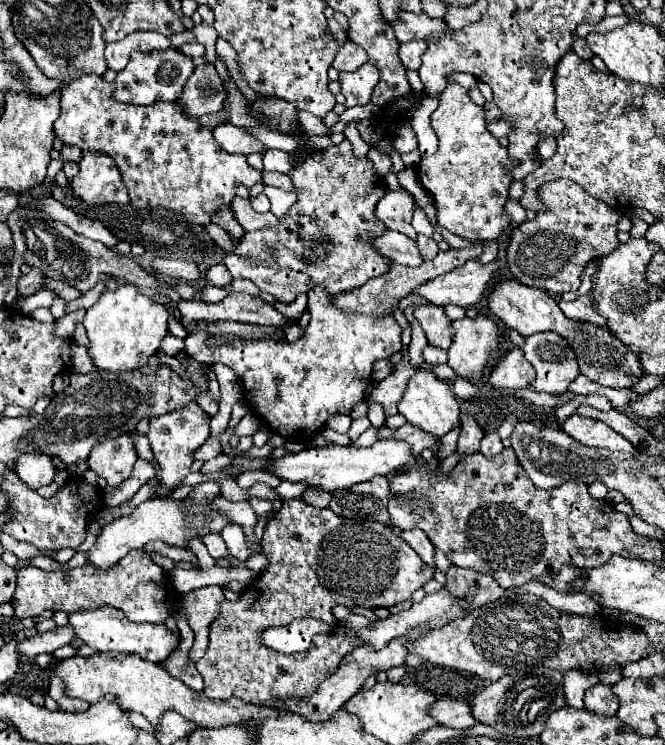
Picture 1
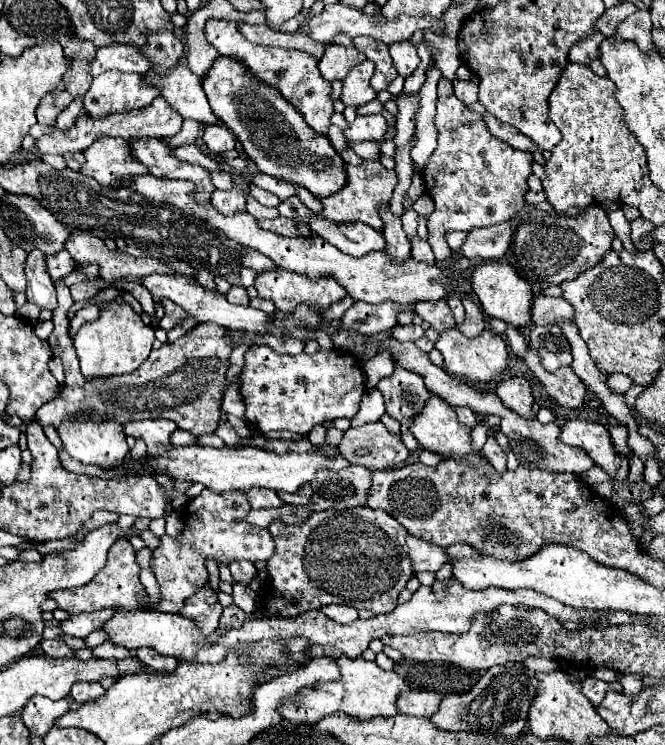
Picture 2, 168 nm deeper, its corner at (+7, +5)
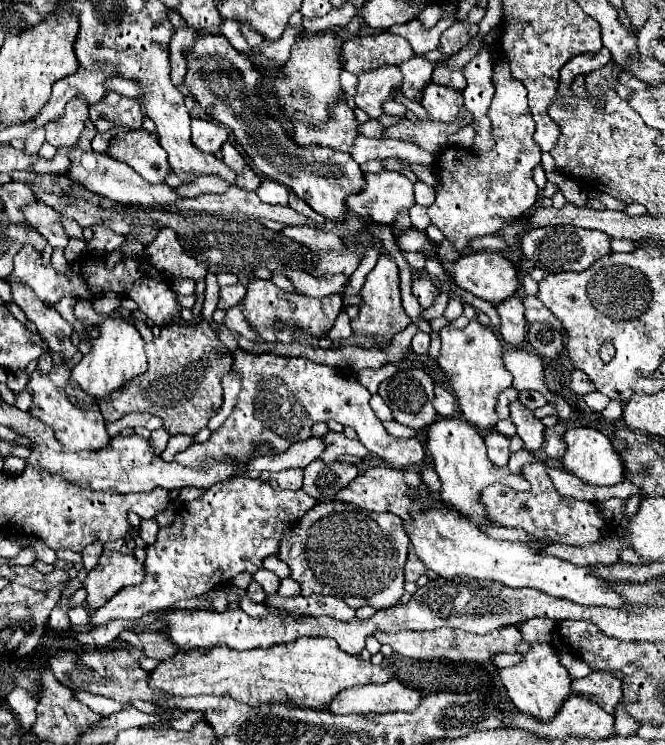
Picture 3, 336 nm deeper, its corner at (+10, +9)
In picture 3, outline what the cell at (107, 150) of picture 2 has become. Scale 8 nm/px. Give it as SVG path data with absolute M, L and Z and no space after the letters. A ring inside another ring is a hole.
M142 128L112 138L106 154L130 164L150 184L164 182L164 176L170 170L168 154L158 144L158 136Z

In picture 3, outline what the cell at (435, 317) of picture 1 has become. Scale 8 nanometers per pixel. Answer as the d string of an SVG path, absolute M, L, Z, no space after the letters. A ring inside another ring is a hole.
M416 278L416 280L412 282L412 292L414 292L414 296L416 296L416 300L418 300L418 304L420 304L422 308L430 308L430 306L436 302L436 298L438 298L440 288L438 288L432 280Z

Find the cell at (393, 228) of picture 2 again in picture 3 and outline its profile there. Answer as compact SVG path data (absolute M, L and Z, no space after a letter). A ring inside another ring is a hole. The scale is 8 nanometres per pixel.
M382 254L378 264L372 268L372 272L366 276L366 282L362 286L362 304L360 304L360 316L356 320L352 320L352 330L358 334L370 334L380 342L388 342L394 338L394 334L398 334L400 330L404 330L410 324L410 318L406 316L402 302L400 302L400 280L398 280L398 266L396 262L388 256Z

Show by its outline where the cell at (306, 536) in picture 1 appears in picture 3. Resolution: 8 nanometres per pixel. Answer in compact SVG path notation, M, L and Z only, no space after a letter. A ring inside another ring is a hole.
M322 502L308 510L298 522L292 522L282 538L276 558L290 566L290 578L300 584L300 594L324 594L342 598L350 608L372 606L376 610L398 604L404 594L404 564L410 538L404 530L404 522L392 512L368 512L348 502Z

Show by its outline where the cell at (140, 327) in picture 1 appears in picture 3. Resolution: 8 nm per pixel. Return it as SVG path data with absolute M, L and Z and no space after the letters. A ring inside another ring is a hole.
M106 318L96 328L100 330L98 338L90 338L86 332L82 334L82 342L90 344L90 352L84 354L82 360L72 368L68 386L72 388L72 384L78 384L86 394L94 398L106 398L112 390L124 386L130 378L146 372L146 342L142 340L136 326L126 322L124 318Z

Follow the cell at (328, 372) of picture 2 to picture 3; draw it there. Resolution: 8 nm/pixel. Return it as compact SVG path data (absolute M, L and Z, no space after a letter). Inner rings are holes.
M244 350L236 352L234 364L242 372L242 390L232 414L216 432L212 432L208 442L192 444L188 450L176 456L176 462L200 464L200 460L212 456L232 456L234 460L248 462L252 458L252 446L268 442L274 452L284 452L294 442L310 438L310 428L316 422L328 420L336 420L342 426L352 426L358 434L358 440L372 454L390 462L394 468L408 468L424 460L424 446L416 438L400 440L392 438L384 430L382 422L376 418L368 404L370 392L358 380L352 382L344 370L316 364L302 356L290 358L272 352L250 354Z

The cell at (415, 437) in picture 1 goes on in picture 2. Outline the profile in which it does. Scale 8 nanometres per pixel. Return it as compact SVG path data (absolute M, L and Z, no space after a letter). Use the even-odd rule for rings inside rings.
M381 422L349 428L339 444L339 452L351 460L351 464L365 466L369 470L401 468L409 456L401 436L393 436ZM367 448L367 456L359 456L357 450Z

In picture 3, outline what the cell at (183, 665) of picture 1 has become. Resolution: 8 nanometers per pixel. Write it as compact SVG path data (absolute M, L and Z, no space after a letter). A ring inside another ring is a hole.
M124 632L124 640L128 640L130 644L134 644L136 648L140 648L148 658L170 660L176 654L176 648L172 648L172 644L168 644L168 640L164 640L164 636Z

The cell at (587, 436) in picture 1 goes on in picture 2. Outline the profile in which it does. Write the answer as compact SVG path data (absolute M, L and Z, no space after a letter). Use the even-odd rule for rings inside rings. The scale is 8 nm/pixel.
M569 420L561 430L561 440L569 446L583 448L595 466L603 468L611 480L625 480L629 470L629 460L621 458L611 442L605 426L585 420Z

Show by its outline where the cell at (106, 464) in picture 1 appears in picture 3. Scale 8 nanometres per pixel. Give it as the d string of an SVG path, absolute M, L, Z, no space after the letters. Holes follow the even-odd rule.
M60 366L60 368L54 368L50 374L38 374L38 372L32 372L30 374L30 390L34 392L34 400L32 400L32 406L30 406L30 412L32 416L36 416L38 420L42 420L44 424L48 424L56 438L68 448L68 450L90 450L90 452L96 452L100 448L108 448L110 446L110 434L106 430L106 422L100 414L100 408L96 404L96 400L92 396L88 396L86 392L82 392L80 388L76 388L76 398L80 402L74 404L70 400L70 396L66 394L66 384L70 382L70 370Z

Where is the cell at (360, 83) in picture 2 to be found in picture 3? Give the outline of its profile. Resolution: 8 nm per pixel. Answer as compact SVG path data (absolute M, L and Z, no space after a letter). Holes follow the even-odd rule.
M384 64L372 70L366 70L358 76L358 88L354 102L358 108L368 112L370 118L382 114L382 102L392 98L392 90L400 88L400 72L396 66Z

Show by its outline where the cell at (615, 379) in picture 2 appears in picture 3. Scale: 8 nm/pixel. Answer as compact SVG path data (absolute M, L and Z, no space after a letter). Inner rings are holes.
M574 370L572 372L572 382L570 382L570 388L576 392L576 394L588 394L588 392L594 392L594 382L580 370Z

